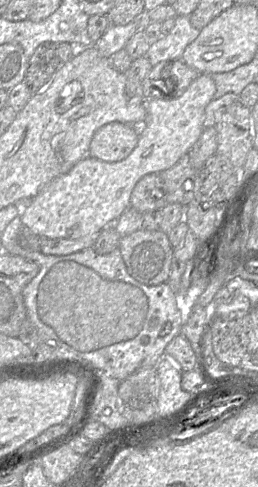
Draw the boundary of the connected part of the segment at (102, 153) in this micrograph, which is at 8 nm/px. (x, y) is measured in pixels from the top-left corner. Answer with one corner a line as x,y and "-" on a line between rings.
108,123
94,134
88,156
108,163
121,161
133,151
138,139
139,127

